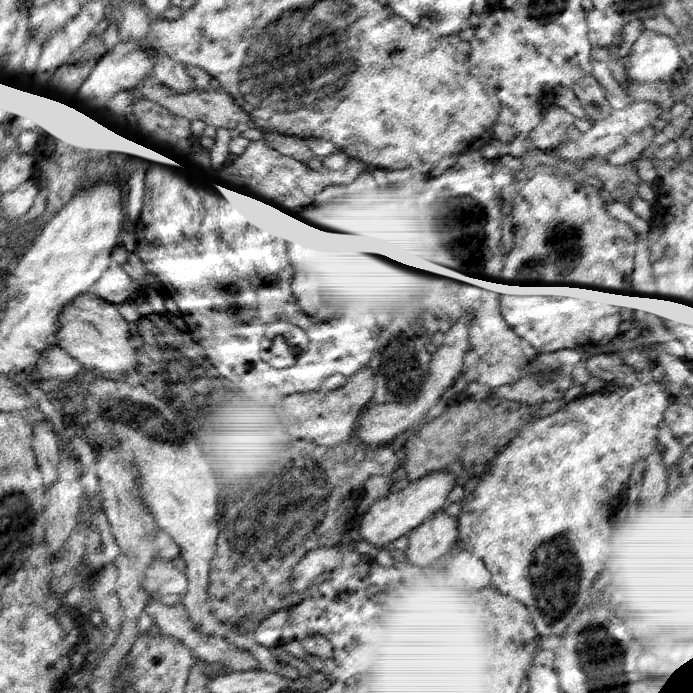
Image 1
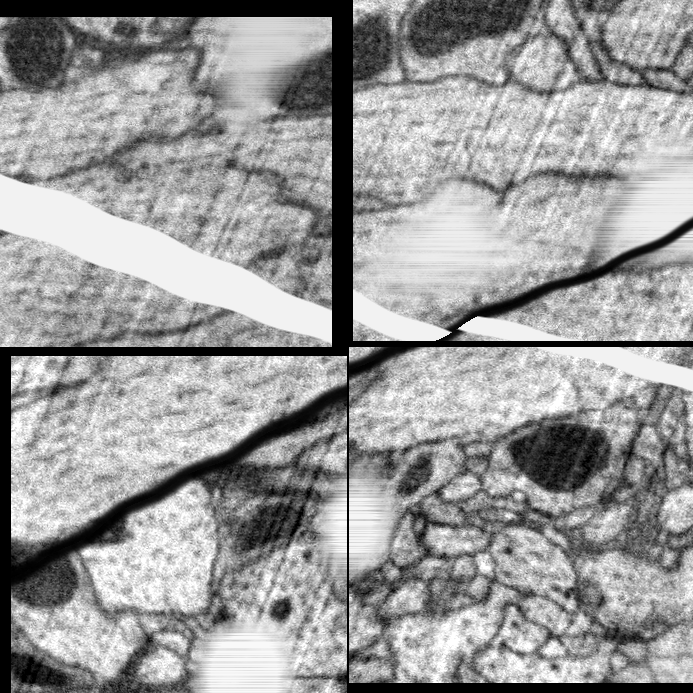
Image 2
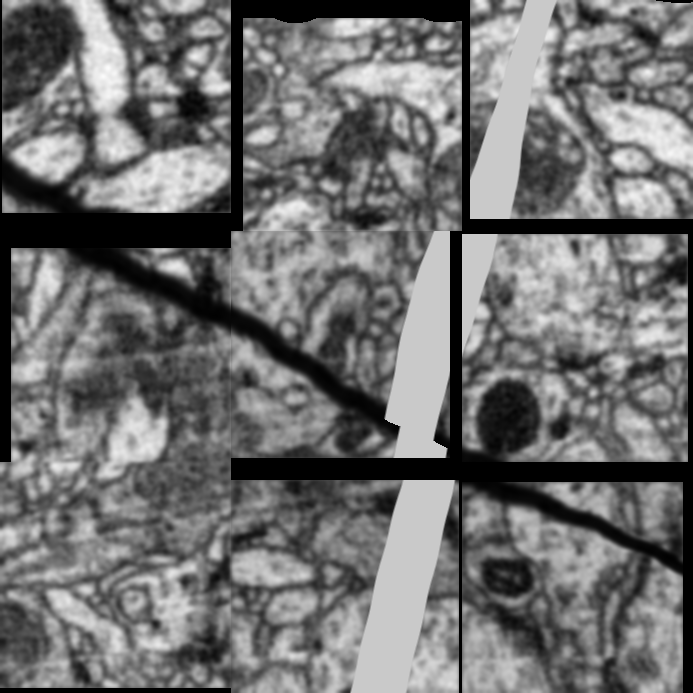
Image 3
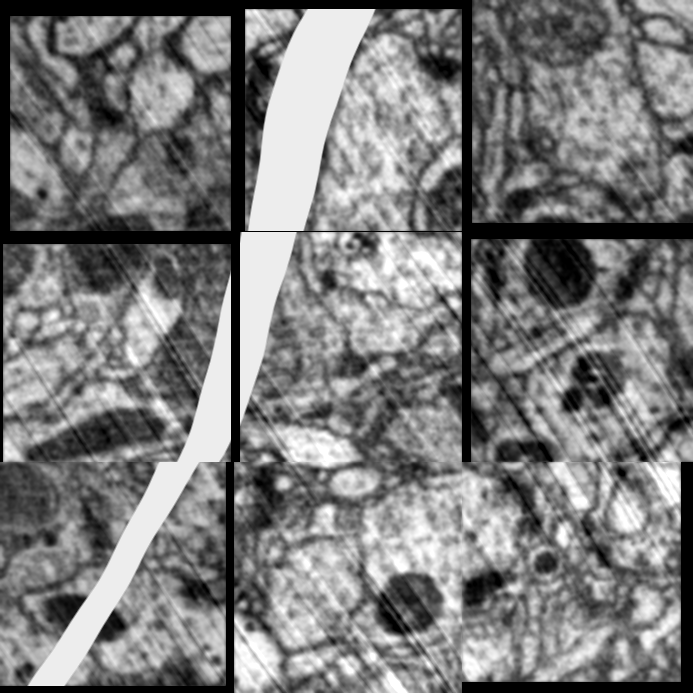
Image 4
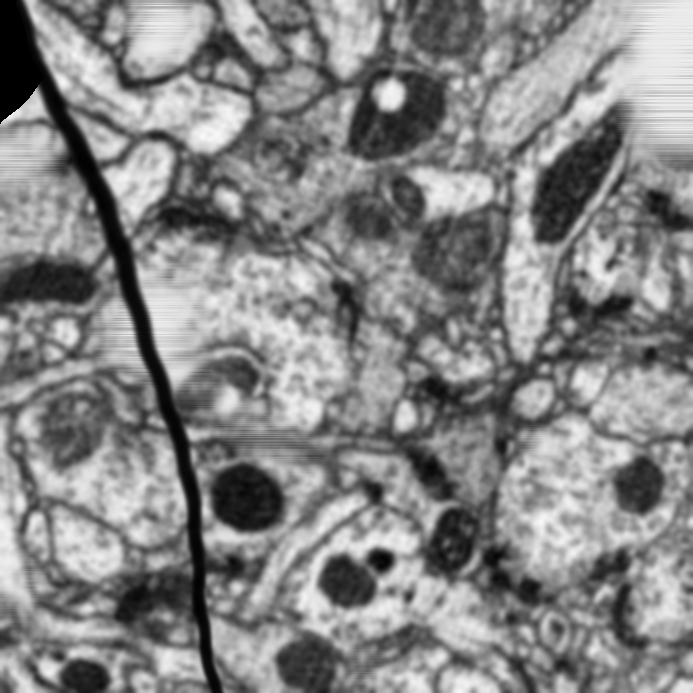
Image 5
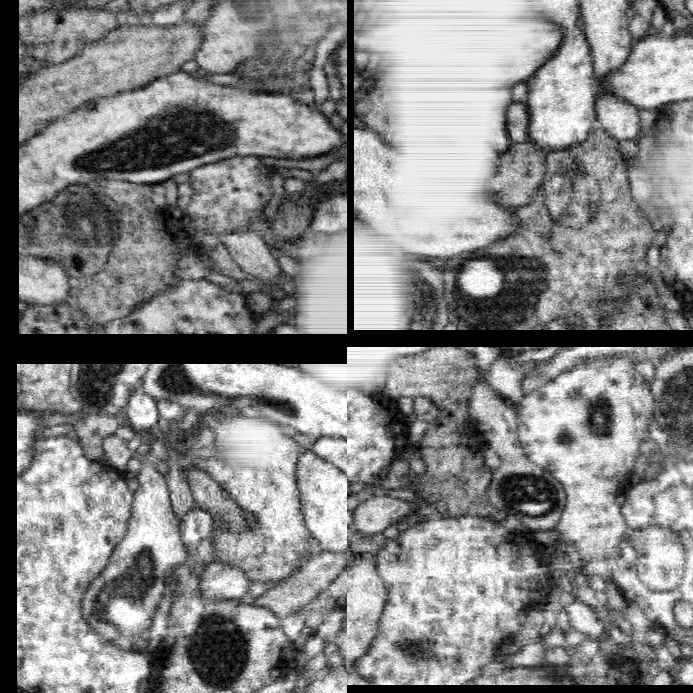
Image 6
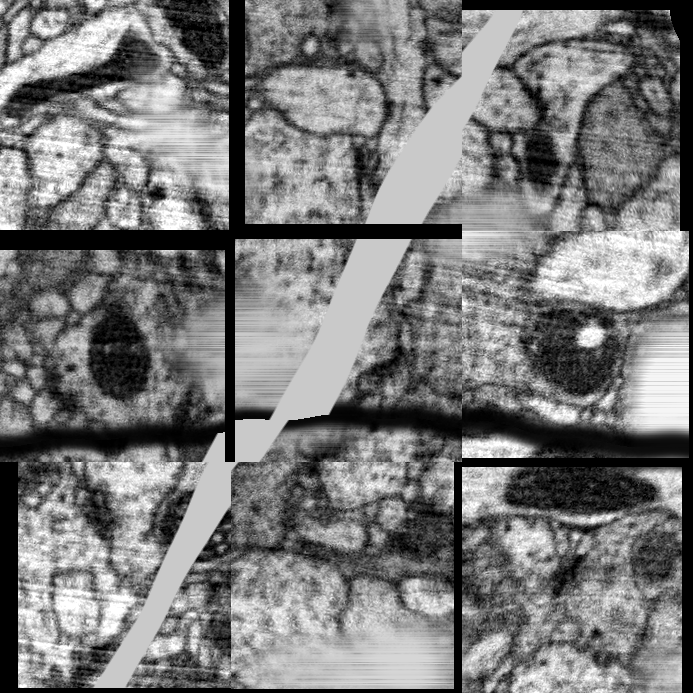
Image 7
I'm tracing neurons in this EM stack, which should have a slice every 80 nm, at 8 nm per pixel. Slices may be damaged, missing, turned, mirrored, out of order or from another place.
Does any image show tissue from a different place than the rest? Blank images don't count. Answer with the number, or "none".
2

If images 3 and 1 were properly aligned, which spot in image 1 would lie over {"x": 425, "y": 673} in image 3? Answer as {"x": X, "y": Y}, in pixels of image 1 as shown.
{"x": 532, "y": 515}

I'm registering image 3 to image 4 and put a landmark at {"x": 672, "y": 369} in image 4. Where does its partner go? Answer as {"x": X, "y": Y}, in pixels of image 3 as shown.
{"x": 619, "y": 516}

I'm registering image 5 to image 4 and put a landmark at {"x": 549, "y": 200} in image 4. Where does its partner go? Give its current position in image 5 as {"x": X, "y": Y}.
{"x": 206, "y": 479}

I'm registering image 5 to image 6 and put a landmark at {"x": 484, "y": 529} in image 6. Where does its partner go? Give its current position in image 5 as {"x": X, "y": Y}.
{"x": 502, "y": 510}

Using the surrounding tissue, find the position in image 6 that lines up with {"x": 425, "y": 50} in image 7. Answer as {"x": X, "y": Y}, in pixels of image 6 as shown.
{"x": 585, "y": 29}

